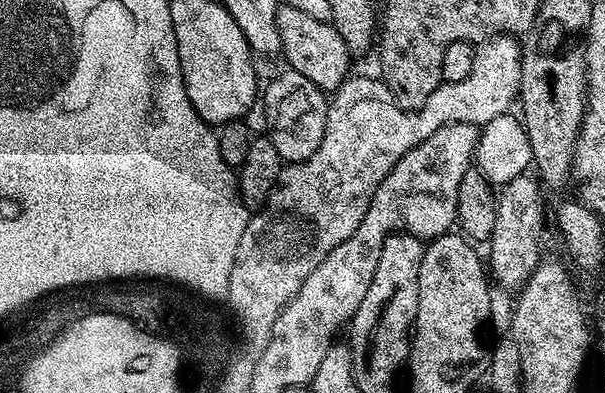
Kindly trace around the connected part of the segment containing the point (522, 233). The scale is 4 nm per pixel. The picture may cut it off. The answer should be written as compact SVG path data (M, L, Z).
M526 172L516 176L511 182L503 185L496 194L498 211L496 228L488 243L488 249L490 249L488 270L493 281L507 292L521 291L540 261L538 237L542 234L543 187L537 177L529 178L529 176L530 174Z

